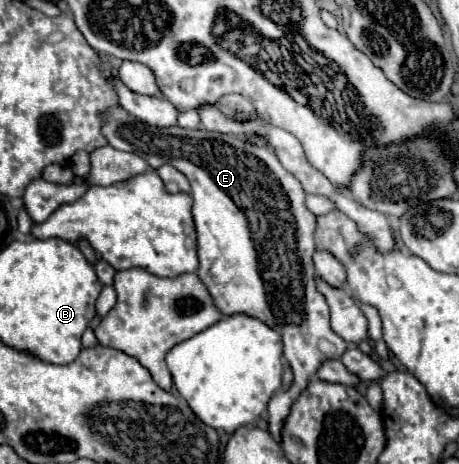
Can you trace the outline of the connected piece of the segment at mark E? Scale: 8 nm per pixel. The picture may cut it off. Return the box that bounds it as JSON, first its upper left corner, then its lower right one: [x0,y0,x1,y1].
[102,107,348,441]

